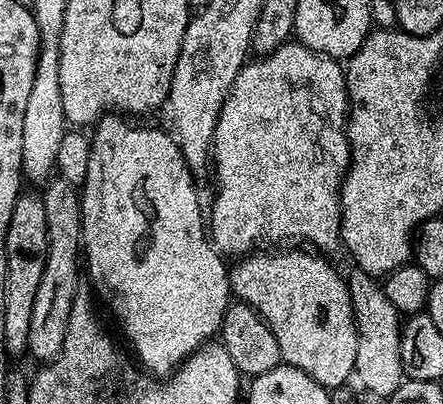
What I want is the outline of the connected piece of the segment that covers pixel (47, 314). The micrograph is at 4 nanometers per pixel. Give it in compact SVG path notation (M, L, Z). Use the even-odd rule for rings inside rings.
M59 176L53 177L51 181L49 181L47 185L43 187L42 197L44 200L44 207L46 208L46 228L48 229L48 251L46 252L46 268L42 268L42 281L38 283L38 292L34 296L34 316L30 316L30 340L28 341L27 353L29 355L33 354L33 356L36 357L38 360L37 363L47 364L51 362L52 359L58 356L58 352L62 348L62 340L66 336L66 328L68 327L68 321L70 320L70 308L74 304L74 300L76 299L78 289L80 288L78 287L80 284L80 278L82 282L82 268L81 265L79 268L79 266L76 264L76 258L78 262L78 259L81 257L82 254L82 235L80 233L80 195L66 179Z

